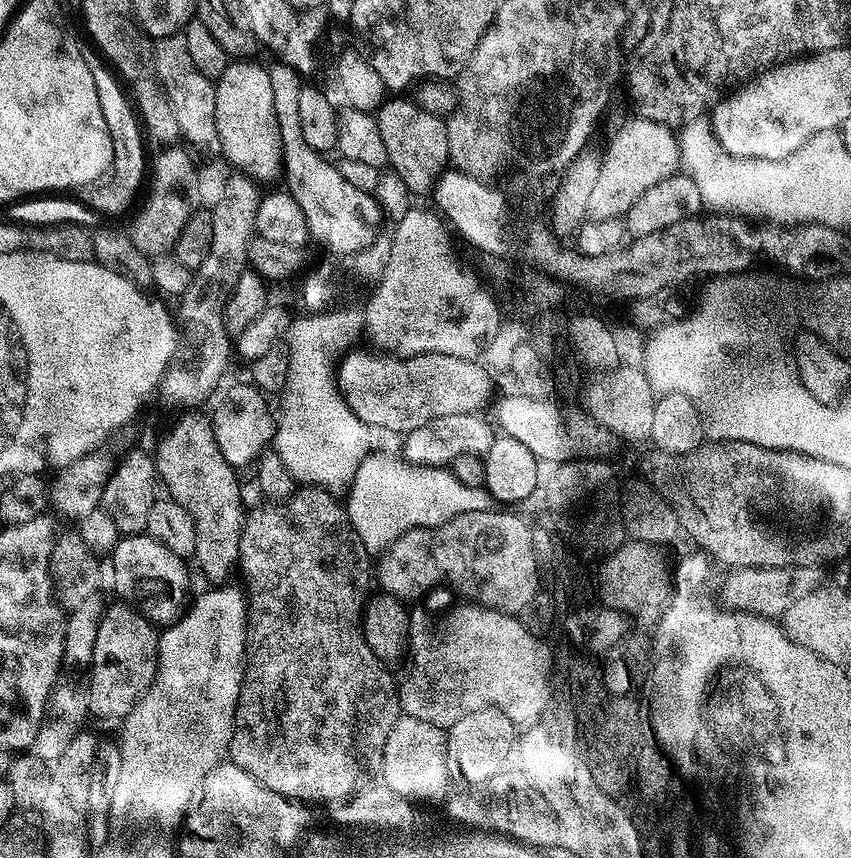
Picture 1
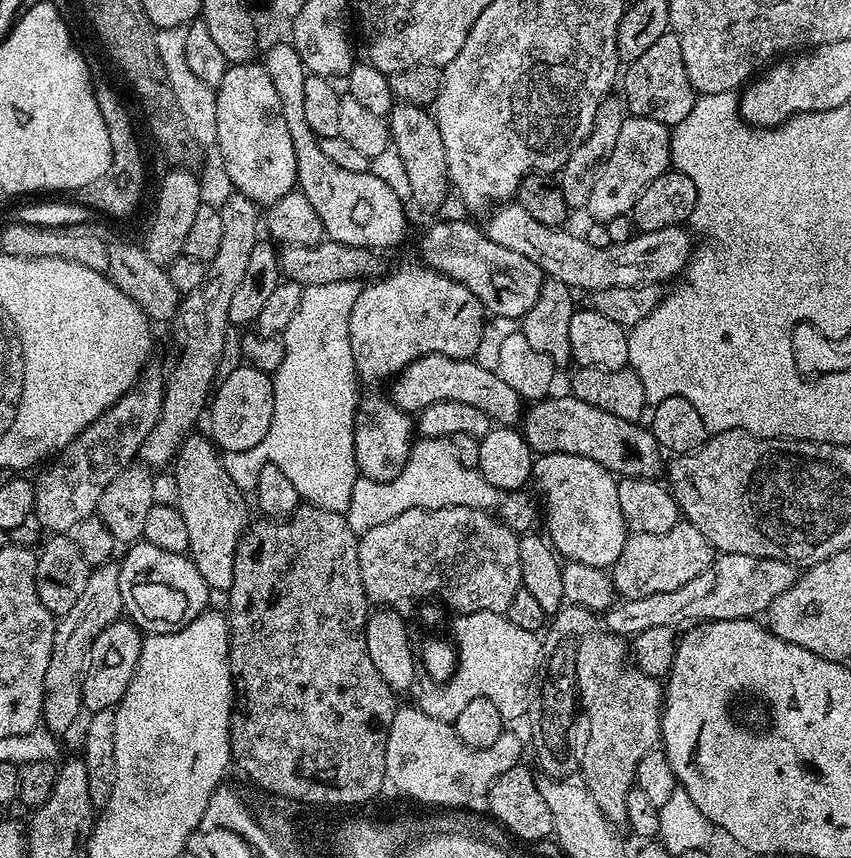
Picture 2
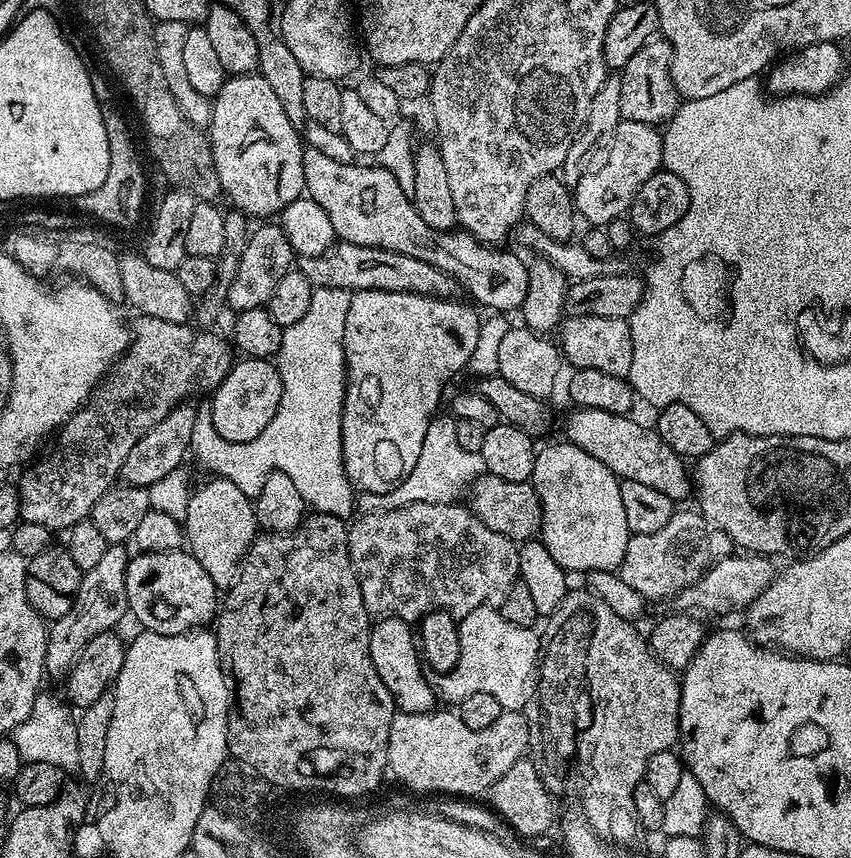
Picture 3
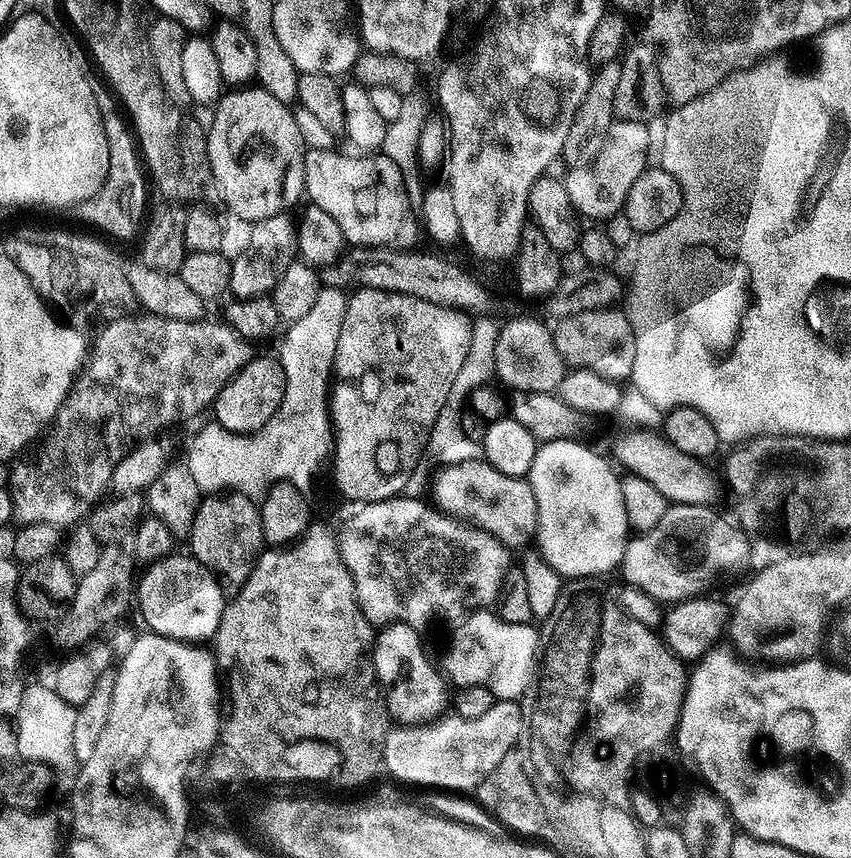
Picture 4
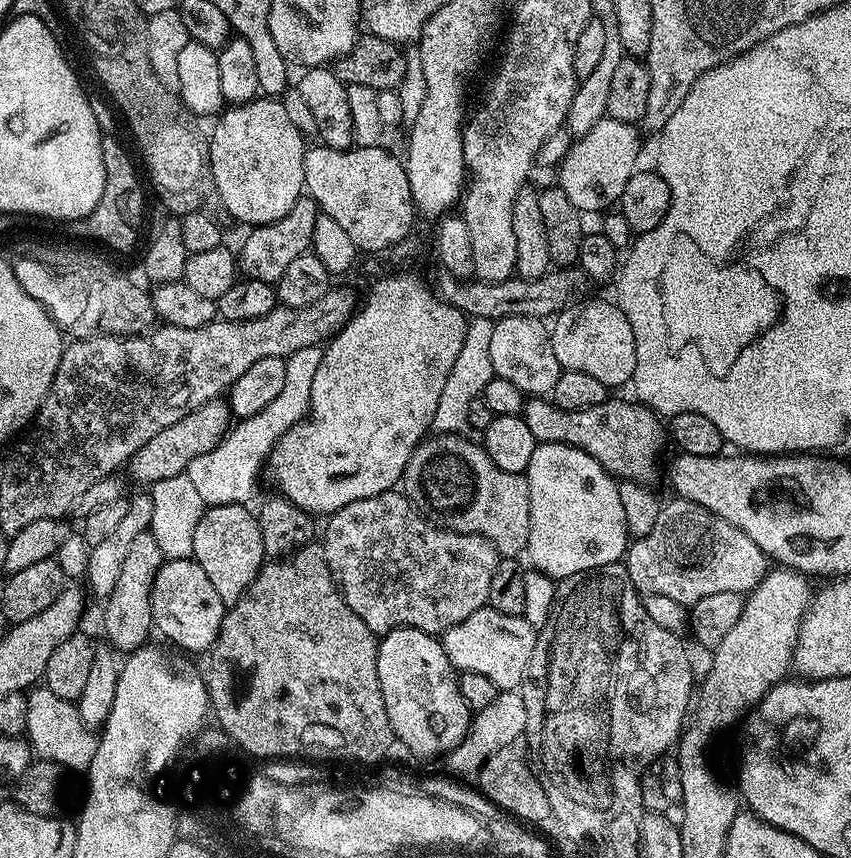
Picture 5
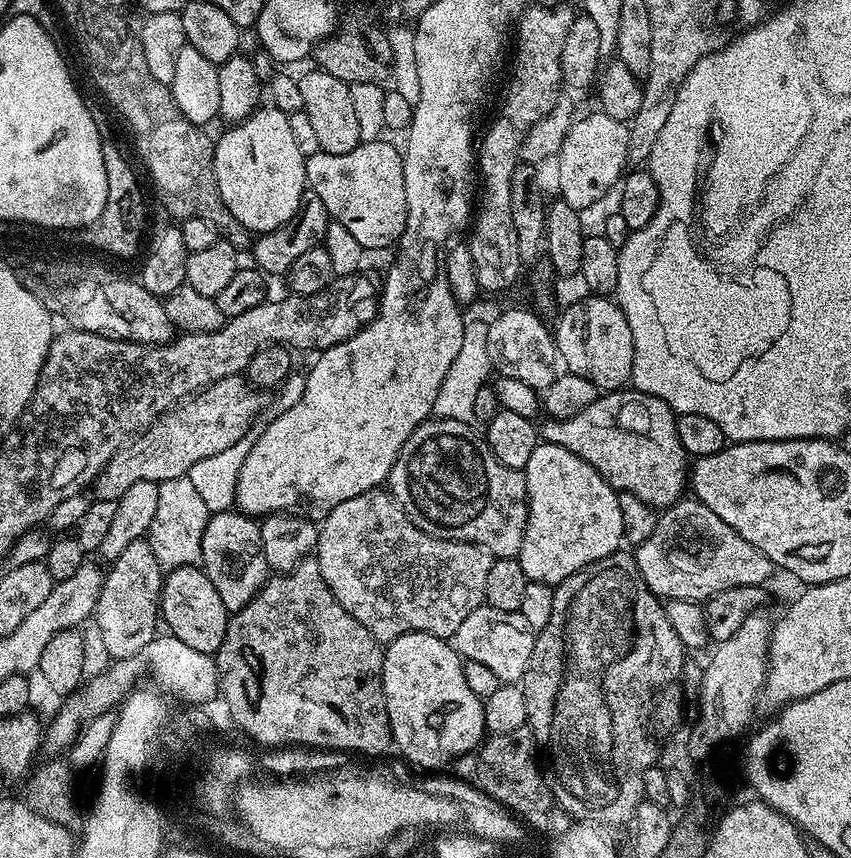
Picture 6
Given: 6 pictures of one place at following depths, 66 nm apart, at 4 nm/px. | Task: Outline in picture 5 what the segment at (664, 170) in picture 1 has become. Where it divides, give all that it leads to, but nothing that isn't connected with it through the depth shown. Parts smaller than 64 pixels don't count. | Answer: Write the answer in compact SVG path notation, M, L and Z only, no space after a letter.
M605 118L583 133L577 139L580 141L565 154L560 164L558 186L582 214L603 213L619 201L626 182L630 182L638 168L636 159L640 156L641 133L636 131L633 125L626 122Z

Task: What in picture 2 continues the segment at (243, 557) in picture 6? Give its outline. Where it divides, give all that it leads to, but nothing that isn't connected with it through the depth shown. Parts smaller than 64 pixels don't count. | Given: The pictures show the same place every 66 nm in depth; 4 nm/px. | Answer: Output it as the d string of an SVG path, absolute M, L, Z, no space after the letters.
M207 435L185 436L170 472L176 481L175 507L179 508L190 536L187 555L198 566L198 574L209 589L227 593L234 578L234 554L250 523L245 493L230 478L221 464L221 457Z

